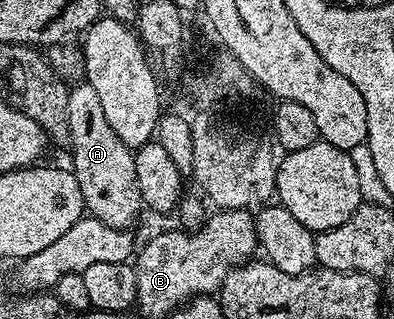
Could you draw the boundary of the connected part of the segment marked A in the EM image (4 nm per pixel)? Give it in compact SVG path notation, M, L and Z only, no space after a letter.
M79 81L76 87L72 86L67 92L67 104L71 134L69 167L81 185L86 214L118 231L134 228L134 223L139 219L139 210L145 207L141 185L137 185L135 151L127 147L117 133L113 133L93 85Z

